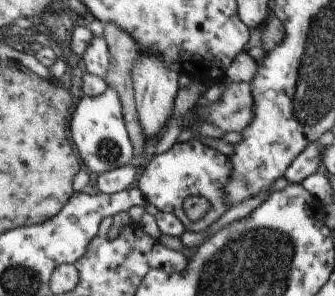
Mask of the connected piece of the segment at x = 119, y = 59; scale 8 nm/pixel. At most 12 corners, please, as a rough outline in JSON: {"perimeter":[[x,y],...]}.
{"perimeter":[[106,22],[109,53],[103,80],[118,96],[136,163],[144,163],[131,69],[139,58],[134,40]]}

